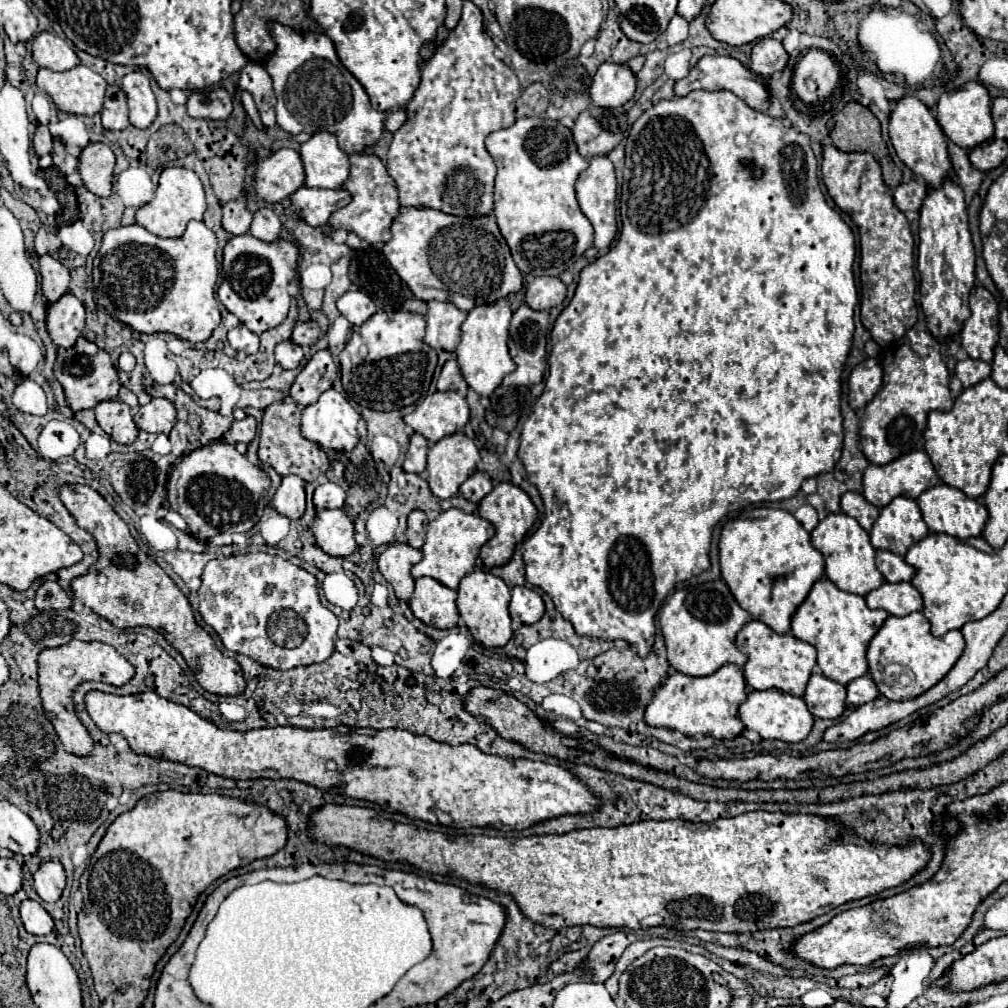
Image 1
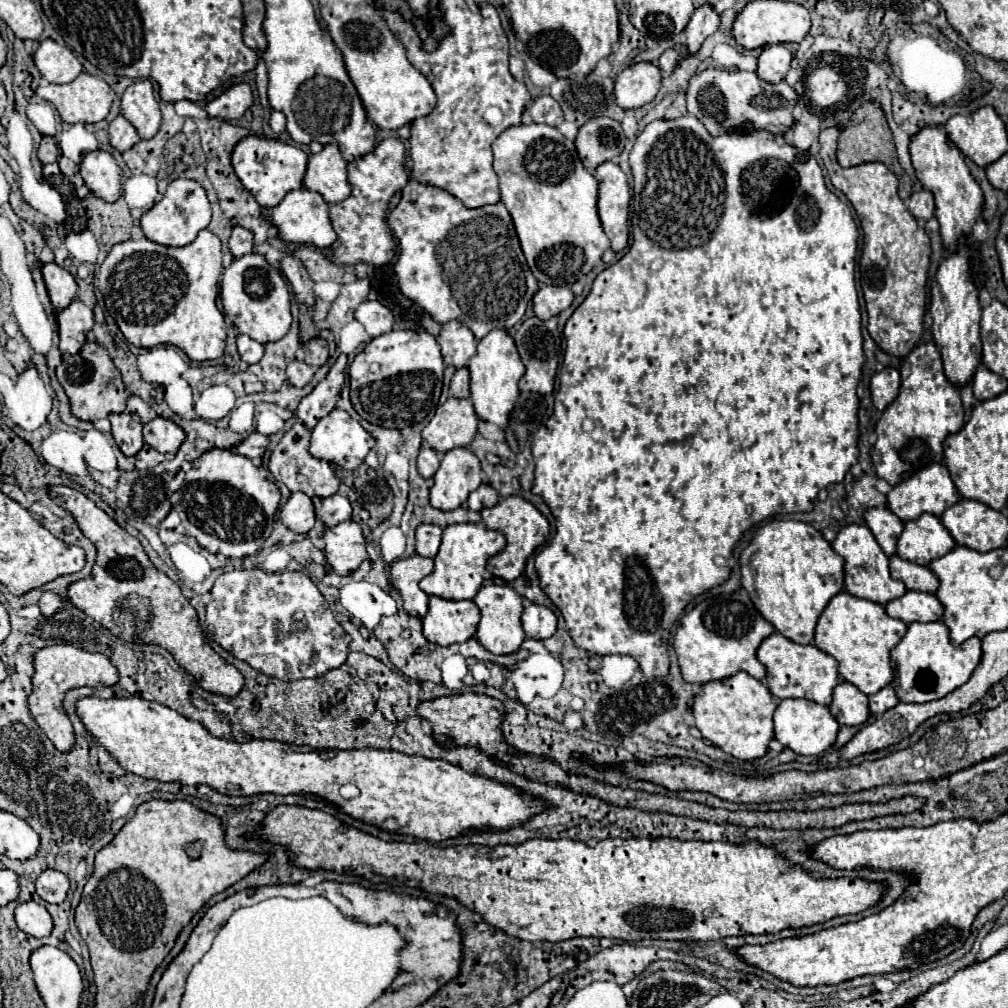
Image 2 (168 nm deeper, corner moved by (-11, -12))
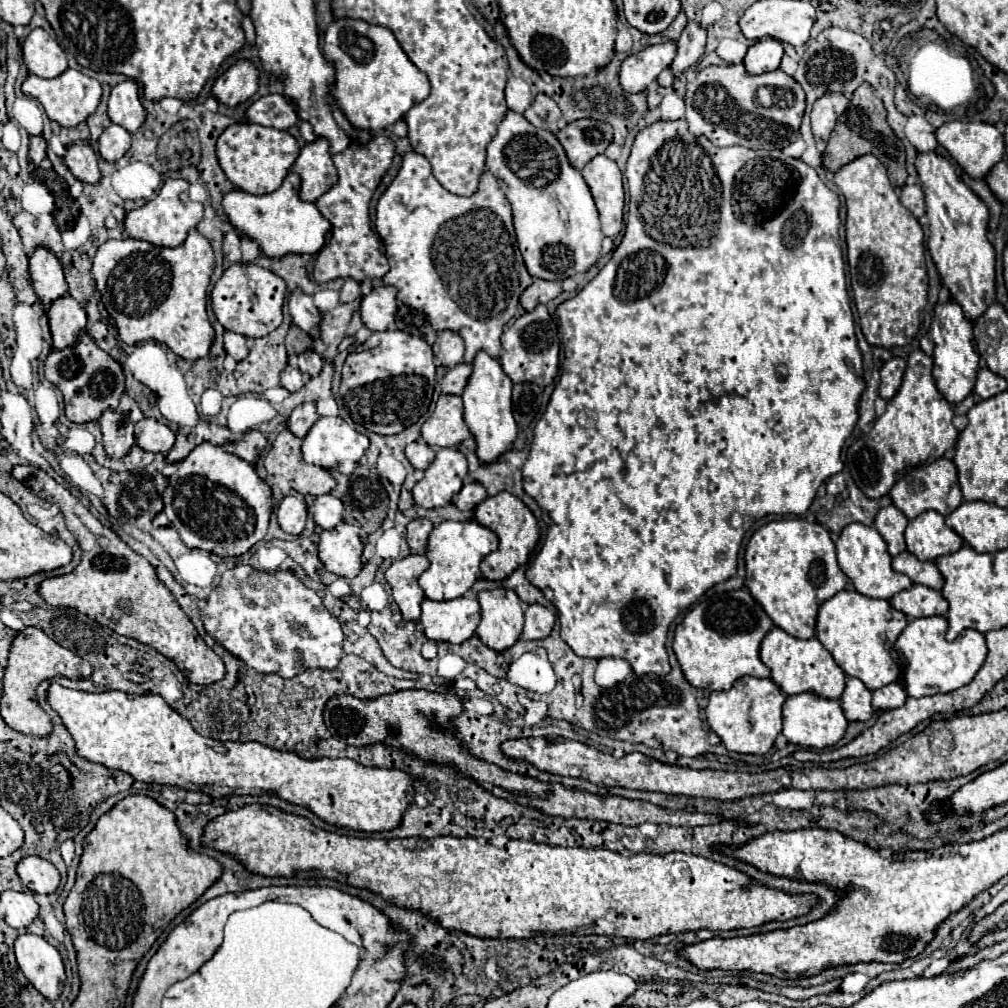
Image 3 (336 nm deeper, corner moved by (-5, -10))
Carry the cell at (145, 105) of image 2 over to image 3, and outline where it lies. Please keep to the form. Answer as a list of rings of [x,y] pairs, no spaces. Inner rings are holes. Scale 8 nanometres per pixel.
[[[124,80],[112,88],[108,116],[114,124],[126,128],[130,134],[144,124],[146,110],[138,98],[138,84],[134,80]]]

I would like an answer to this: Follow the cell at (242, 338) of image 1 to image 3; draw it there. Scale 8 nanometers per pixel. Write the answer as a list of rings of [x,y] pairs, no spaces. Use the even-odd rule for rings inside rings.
[[[224,332],[224,348],[236,362],[240,362],[250,352],[250,340],[236,332]]]

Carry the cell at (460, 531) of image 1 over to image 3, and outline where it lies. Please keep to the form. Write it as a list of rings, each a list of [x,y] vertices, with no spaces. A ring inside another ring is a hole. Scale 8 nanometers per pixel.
[[[476,520],[468,522],[442,522],[438,528],[430,532],[426,558],[430,560],[430,568],[420,576],[420,586],[430,600],[452,600],[464,596],[466,590],[478,580],[478,566],[484,556],[498,548],[498,536],[478,524]]]

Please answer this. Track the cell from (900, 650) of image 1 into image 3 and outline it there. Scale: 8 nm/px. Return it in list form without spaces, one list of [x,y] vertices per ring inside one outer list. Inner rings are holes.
[[[946,616],[916,618],[908,622],[904,632],[896,640],[896,650],[904,658],[904,686],[908,696],[922,698],[934,694],[948,694],[960,686],[966,686],[986,660],[984,634],[978,630],[964,630],[954,642],[946,640],[948,622]]]

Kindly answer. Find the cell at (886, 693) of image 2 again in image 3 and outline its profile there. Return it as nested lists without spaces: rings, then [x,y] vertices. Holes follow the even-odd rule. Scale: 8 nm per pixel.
[[[892,682],[884,688],[878,688],[874,690],[874,698],[872,698],[872,706],[878,708],[878,710],[892,710],[892,708],[898,708],[906,702],[908,694],[904,690],[904,684],[902,682]]]

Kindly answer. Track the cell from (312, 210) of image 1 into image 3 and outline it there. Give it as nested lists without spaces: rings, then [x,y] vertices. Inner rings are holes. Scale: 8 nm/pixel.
[[[290,172],[282,186],[270,194],[248,194],[244,190],[230,190],[222,196],[222,208],[228,216],[228,222],[244,236],[254,240],[268,258],[280,258],[286,254],[316,254],[330,230],[330,222],[322,218],[320,210],[312,202],[302,202],[300,196],[300,178],[296,172]]]

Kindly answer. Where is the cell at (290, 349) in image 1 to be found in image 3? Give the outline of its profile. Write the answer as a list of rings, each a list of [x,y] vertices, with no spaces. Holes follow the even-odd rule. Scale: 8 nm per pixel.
[[[286,366],[284,372],[282,372],[282,380],[280,380],[280,386],[284,386],[288,392],[298,392],[302,386],[304,386],[304,378],[302,378],[302,372],[298,368],[292,368],[292,366]]]

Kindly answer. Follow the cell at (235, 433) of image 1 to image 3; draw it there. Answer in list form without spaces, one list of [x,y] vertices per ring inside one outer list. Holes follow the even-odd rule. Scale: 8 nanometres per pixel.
[[[250,430],[250,432],[246,432],[246,434],[234,444],[234,454],[236,454],[238,458],[242,458],[244,462],[254,464],[254,462],[258,460],[258,456],[264,452],[266,444],[268,444],[268,442],[266,442],[266,438],[264,438],[262,432]]]

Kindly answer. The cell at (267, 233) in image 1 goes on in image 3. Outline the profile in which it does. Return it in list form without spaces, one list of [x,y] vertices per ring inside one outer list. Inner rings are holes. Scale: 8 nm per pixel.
[[[296,290],[296,292],[292,292],[292,296],[288,300],[288,306],[290,306],[292,320],[298,328],[302,328],[310,336],[320,330],[322,314],[316,310],[316,306],[312,302],[312,296],[304,294],[302,290]]]

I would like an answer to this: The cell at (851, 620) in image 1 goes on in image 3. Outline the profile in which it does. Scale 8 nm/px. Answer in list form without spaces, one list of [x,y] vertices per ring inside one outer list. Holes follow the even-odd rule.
[[[842,590],[820,606],[816,638],[848,676],[862,680],[868,690],[878,690],[896,682],[900,676],[900,670],[892,670],[892,664],[896,662],[894,642],[906,624],[908,618],[892,608],[888,600],[874,600],[856,590]]]

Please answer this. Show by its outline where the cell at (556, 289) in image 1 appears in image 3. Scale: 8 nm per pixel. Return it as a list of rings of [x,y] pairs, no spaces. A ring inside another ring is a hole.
[[[534,278],[534,282],[522,292],[520,306],[530,312],[530,310],[534,310],[538,304],[548,304],[548,302],[550,302],[552,298],[556,298],[560,292],[562,292],[562,288],[560,288],[558,282]]]

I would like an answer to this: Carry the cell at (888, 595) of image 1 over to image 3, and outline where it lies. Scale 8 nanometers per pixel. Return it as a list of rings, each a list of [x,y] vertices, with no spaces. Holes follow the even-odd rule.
[[[914,584],[912,588],[898,592],[894,598],[890,598],[890,604],[896,610],[904,612],[910,620],[922,616],[944,616],[948,612],[948,602],[942,596],[942,592],[920,584]]]

